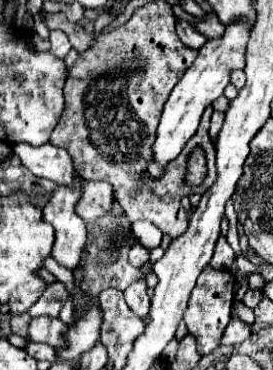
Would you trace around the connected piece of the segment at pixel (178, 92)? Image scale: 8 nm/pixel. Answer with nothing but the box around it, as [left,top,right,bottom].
[144,19,252,179]

